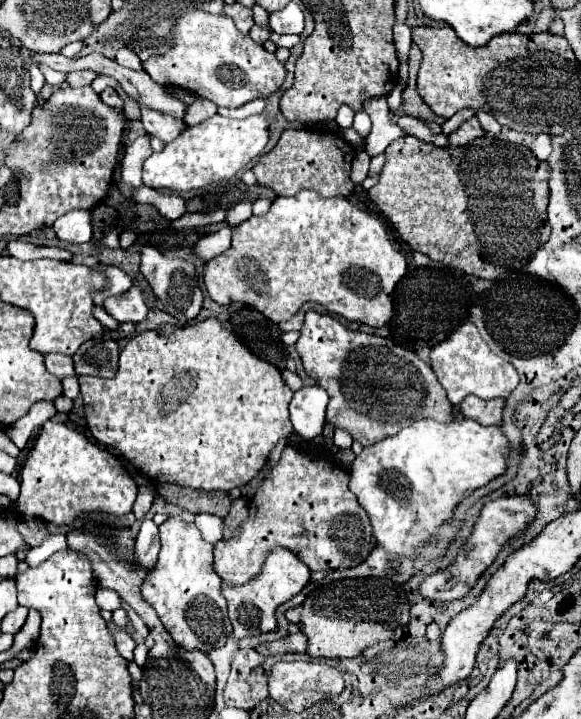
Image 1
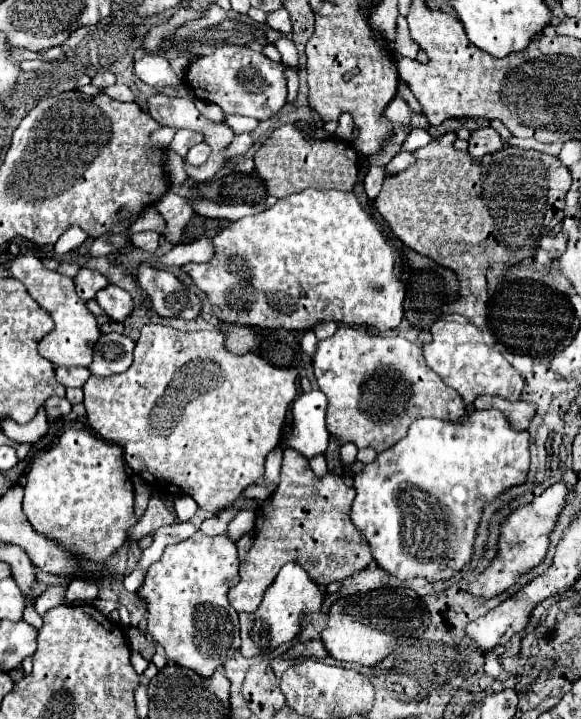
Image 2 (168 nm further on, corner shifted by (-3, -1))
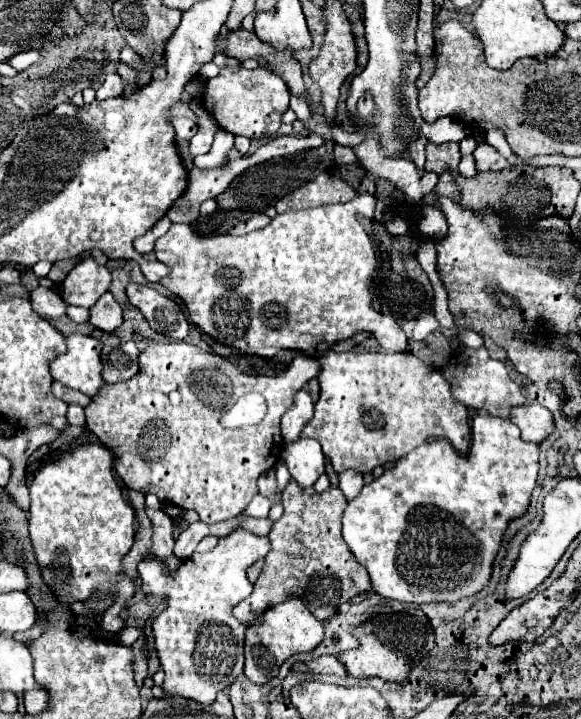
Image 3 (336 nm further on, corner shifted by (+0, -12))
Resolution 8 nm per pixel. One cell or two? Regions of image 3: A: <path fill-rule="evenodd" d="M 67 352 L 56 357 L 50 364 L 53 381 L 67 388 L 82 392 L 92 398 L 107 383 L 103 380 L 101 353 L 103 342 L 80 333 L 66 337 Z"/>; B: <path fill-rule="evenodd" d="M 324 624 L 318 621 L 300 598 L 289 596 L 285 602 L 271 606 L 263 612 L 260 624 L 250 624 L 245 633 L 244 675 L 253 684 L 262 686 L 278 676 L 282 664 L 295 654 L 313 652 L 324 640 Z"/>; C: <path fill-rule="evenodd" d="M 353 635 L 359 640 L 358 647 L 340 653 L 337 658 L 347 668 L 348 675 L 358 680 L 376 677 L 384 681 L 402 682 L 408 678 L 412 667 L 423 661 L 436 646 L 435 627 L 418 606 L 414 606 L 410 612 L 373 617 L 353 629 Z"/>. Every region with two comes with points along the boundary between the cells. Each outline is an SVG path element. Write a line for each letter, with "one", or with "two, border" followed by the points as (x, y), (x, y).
A: one
B: one
C: one

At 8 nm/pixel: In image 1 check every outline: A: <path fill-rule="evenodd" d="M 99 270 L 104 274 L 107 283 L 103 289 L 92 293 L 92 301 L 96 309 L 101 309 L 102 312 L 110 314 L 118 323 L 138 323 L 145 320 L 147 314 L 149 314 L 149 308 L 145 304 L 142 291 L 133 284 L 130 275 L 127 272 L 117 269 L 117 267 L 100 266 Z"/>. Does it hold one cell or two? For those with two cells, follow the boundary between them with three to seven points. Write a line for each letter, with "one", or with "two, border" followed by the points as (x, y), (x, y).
A: two, border (133, 284), (120, 295), (110, 295), (102, 303), (101, 309)

